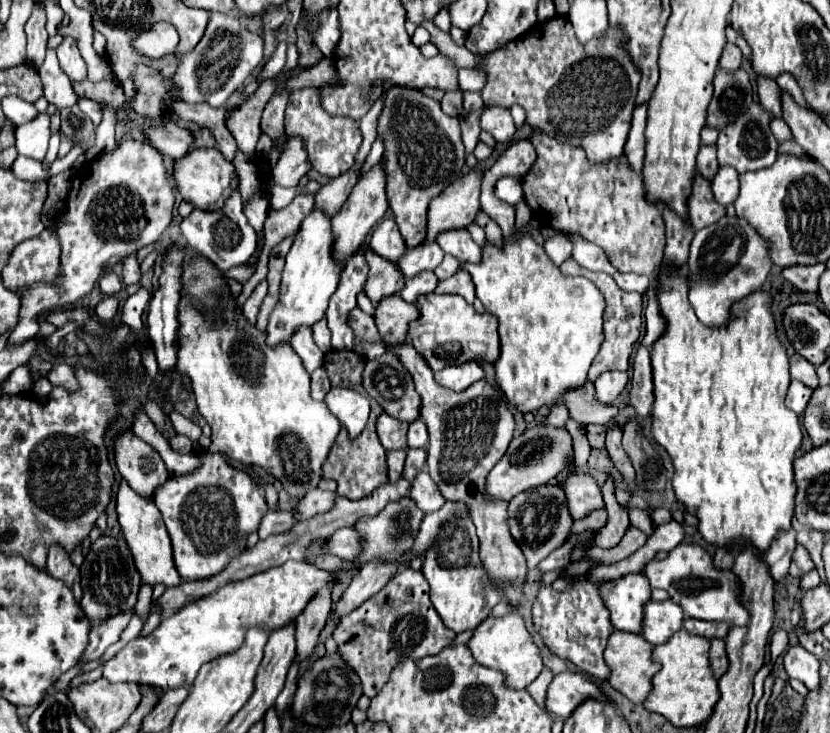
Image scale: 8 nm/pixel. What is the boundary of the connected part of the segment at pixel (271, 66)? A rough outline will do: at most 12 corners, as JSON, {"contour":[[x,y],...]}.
{"contour":[[286,43],[276,47],[258,79],[272,79],[286,63]]}

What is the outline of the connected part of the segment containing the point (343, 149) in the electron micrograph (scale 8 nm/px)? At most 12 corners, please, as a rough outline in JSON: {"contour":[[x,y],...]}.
{"contour":[[318,87],[292,91],[286,133],[318,173],[346,173],[362,143],[354,119],[324,111]]}

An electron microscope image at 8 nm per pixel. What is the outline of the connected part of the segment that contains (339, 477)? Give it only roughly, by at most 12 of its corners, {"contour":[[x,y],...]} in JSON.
{"contour":[[374,399],[356,441],[346,429],[322,465],[336,493],[362,499],[388,481]]}

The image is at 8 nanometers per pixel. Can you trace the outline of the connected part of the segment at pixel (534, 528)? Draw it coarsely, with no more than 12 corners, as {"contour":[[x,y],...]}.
{"contour":[[558,485],[510,499],[508,523],[534,569],[570,535]]}

